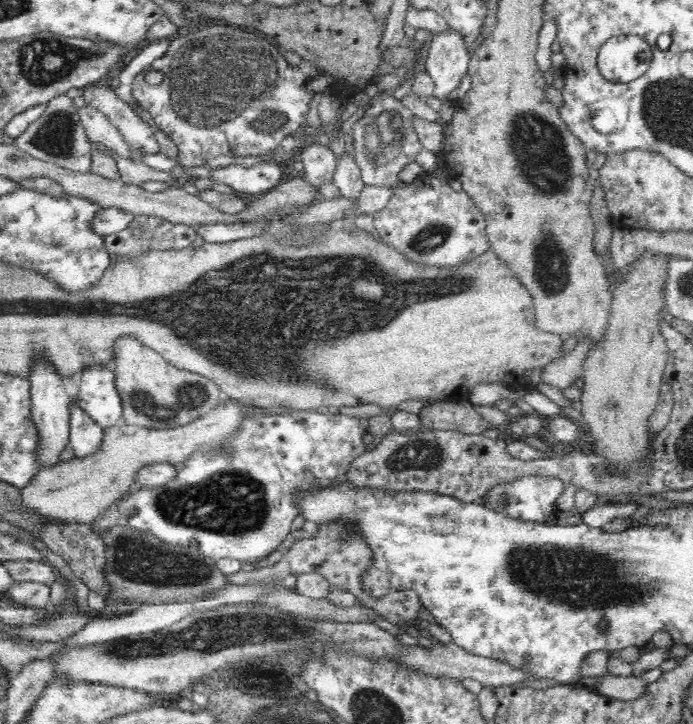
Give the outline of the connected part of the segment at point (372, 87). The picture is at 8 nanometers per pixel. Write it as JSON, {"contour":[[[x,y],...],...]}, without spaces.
{"contour":[[[376,83],[368,84],[364,91],[372,98],[369,107],[365,108],[362,118],[352,126],[352,148],[362,182],[367,186],[394,186],[399,183],[400,170],[414,162],[425,148],[414,128],[416,114],[406,108],[400,99],[396,99],[391,91],[379,92]]]}

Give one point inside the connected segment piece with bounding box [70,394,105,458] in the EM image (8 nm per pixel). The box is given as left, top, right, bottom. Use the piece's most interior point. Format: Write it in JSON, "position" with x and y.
{"position":[85,436]}

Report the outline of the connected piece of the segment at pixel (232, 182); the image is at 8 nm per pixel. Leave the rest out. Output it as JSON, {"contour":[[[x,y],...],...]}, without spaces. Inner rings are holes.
{"contour":[[[277,161],[264,162],[256,166],[228,164],[210,172],[214,183],[226,185],[238,193],[250,193],[252,197],[268,193],[281,184],[282,170]]]}

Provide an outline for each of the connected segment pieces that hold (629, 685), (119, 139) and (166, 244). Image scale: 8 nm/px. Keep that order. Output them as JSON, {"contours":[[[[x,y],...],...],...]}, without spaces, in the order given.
{"contours":[[[[609,672],[609,674],[595,679],[594,690],[598,694],[608,696],[611,699],[622,700],[623,702],[639,700],[649,692],[648,682],[632,676],[614,677]]],[[[92,105],[78,109],[80,124],[90,142],[100,143],[114,150],[122,158],[132,158],[135,150],[132,149],[118,129],[109,121],[109,118]]],[[[135,216],[128,229],[104,237],[110,255],[119,258],[144,254],[148,250],[183,250],[196,240],[195,226],[173,224],[158,216]]]]}

